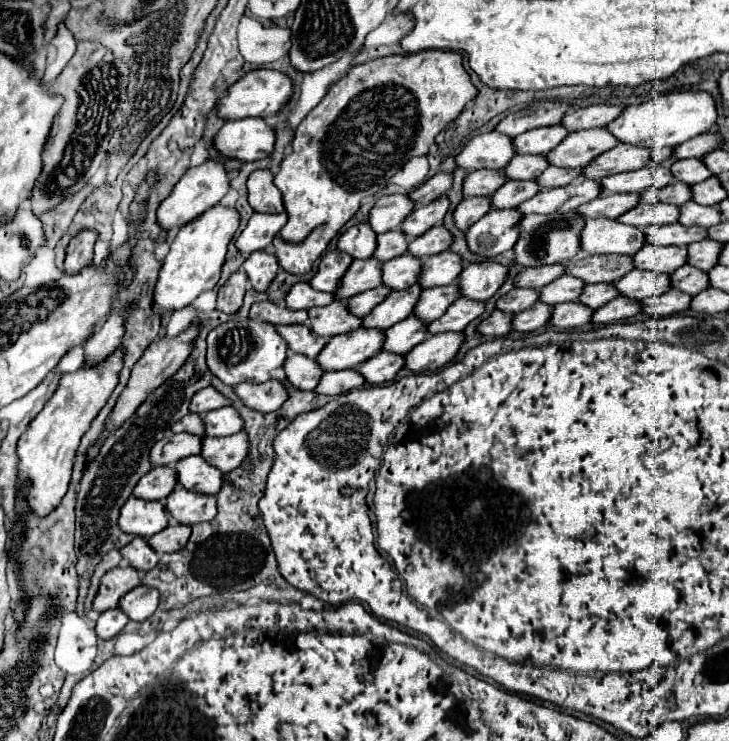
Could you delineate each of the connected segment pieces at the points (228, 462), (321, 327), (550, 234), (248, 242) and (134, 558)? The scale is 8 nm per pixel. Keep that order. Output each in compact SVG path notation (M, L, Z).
M244 430L232 436L220 436L220 438L206 436L202 442L204 442L202 444L204 460L222 472L232 472L250 454L250 438Z
M336 298L328 306L316 306L308 310L310 316L310 328L318 336L338 336L352 332L362 326L362 318L354 316L348 308L348 300Z
M578 212L568 214L530 214L524 216L520 222L520 238L514 246L516 262L522 266L544 266L544 264L556 264L556 262L568 262L580 252L580 232L584 228L584 216Z
M254 212L250 222L236 240L238 252L242 256L250 256L252 252L264 250L268 244L272 244L274 236L282 230L284 224L286 224L286 212L282 212L282 216L264 216Z
M136 536L130 544L126 544L124 548L120 548L120 552L122 552L124 558L130 560L130 564L134 568L140 568L140 572L152 570L158 564L158 560L160 560L160 556L152 550L152 546L148 544L148 540L142 538L142 536Z

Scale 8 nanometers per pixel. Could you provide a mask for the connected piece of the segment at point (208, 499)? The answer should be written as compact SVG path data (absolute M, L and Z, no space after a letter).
M176 486L172 496L166 500L166 510L176 522L192 526L196 522L212 520L218 512L218 504L216 496L190 492L182 486Z

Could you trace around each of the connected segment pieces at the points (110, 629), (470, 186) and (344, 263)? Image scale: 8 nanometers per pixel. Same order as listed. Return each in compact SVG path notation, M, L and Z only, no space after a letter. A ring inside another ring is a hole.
M114 608L114 610L106 610L100 614L98 622L96 622L96 634L98 638L114 638L122 632L122 628L130 622L130 618L120 610L120 608Z
M504 170L470 172L464 180L464 196L492 196L508 182Z
M326 252L324 258L320 260L320 266L318 266L318 272L316 276L310 280L312 288L316 290L322 290L322 292L336 292L346 270L350 268L352 264L352 256L346 254L346 252Z

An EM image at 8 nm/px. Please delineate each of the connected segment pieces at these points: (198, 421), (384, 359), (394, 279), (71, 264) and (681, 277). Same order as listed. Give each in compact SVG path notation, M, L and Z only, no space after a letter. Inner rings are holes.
M186 414L182 420L178 420L172 428L172 432L190 432L196 436L204 436L204 420L198 414Z
M378 352L366 364L362 364L358 370L370 384L384 384L394 380L394 376L404 368L406 356L404 354L392 354L392 352Z
M412 254L396 256L394 260L384 262L382 266L382 278L384 284L392 290L404 290L410 288L410 284L418 282L418 276L422 274L422 260L418 260Z
M84 230L78 236L74 236L66 248L66 262L64 272L76 274L82 268L88 268L94 260L94 242L98 234L94 230Z
M690 264L678 268L670 276L670 280L672 280L672 288L678 288L678 290L690 294L690 296L696 296L698 292L702 292L702 290L706 290L710 286L708 274L694 268L694 266L690 266Z

